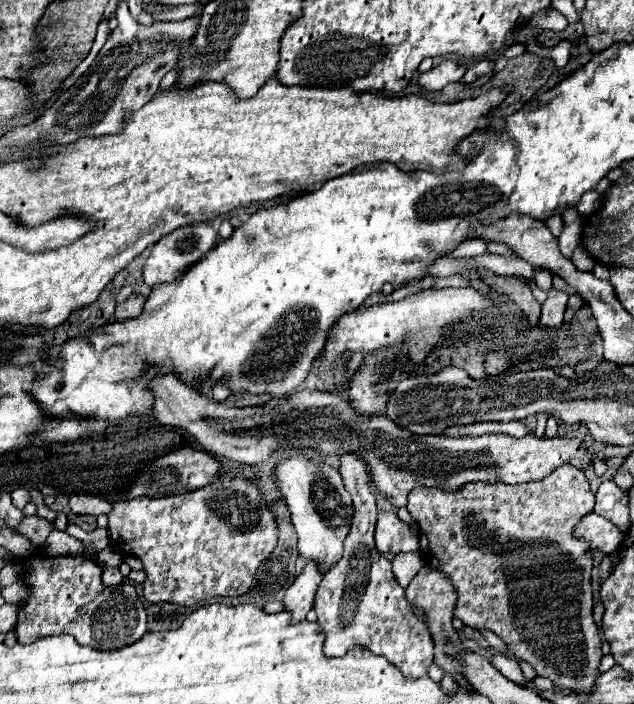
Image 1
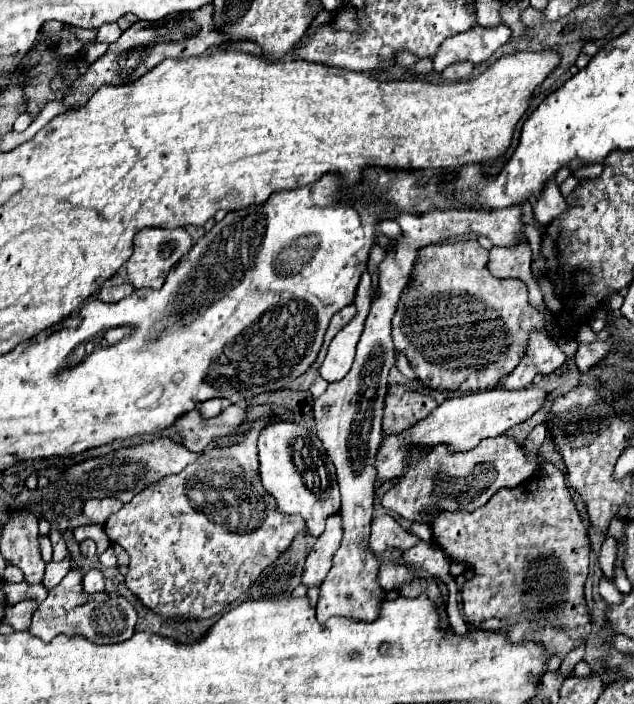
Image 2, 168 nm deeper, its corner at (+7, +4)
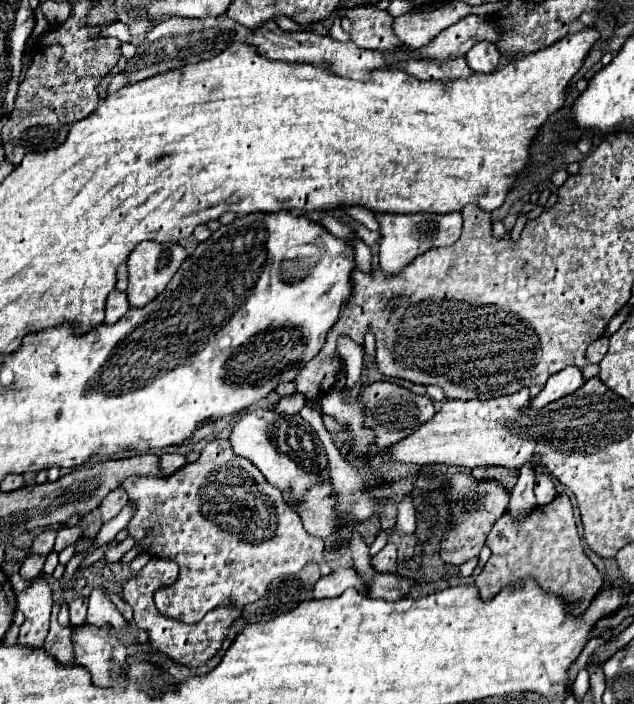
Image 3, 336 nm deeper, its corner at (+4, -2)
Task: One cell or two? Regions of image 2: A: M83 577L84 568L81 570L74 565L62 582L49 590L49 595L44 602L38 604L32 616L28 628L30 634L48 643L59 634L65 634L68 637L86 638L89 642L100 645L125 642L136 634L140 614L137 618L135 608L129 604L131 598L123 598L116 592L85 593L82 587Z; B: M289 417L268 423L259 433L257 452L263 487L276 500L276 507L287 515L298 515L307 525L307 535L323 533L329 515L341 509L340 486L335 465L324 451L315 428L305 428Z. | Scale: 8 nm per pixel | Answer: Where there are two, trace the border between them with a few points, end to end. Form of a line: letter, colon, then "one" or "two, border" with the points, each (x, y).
A: one
B: one

